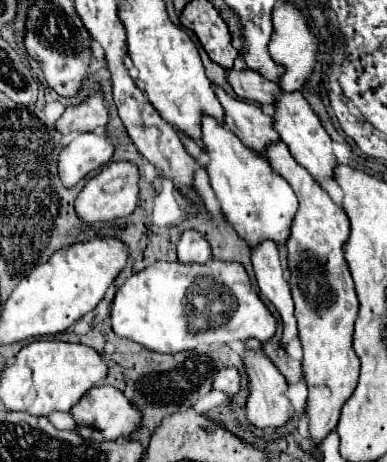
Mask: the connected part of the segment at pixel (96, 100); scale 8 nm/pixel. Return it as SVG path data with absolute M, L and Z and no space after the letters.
M101 89L93 91L85 101L71 105L57 119L57 131L63 135L71 131L97 131L109 123L109 107Z

